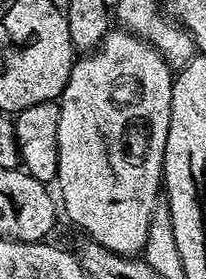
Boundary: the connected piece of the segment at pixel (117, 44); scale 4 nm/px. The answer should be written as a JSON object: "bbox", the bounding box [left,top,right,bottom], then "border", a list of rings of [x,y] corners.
{"bbox":[56,27,175,257],"border":[[[120,27],[110,28],[109,33],[101,40],[96,49],[78,56],[73,63],[73,70],[67,79],[67,87],[61,92],[59,104],[59,171],[56,184],[61,185],[59,201],[63,206],[63,213],[70,217],[94,245],[102,245],[124,257],[140,254],[147,243],[147,227],[151,227],[151,215],[159,203],[159,196],[163,191],[163,174],[165,171],[165,148],[167,147],[167,131],[171,123],[171,95],[173,94],[173,79],[175,73],[163,59],[155,47],[128,33]]]}

